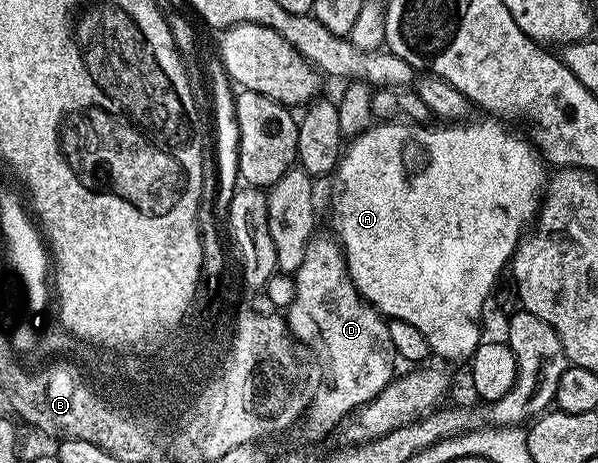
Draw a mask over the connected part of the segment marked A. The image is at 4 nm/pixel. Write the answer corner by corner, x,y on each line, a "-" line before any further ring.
486,115
483,118
483,121
466,119
461,123
434,123
438,125
411,123
406,119
371,124
370,128
358,134
345,146
342,156
338,159
338,167
332,174
334,198
330,201
330,213
334,216
333,232
336,234
338,244
342,246
346,266
358,294
368,304
374,306
383,317
412,323
412,327
416,327
416,331
420,331
420,335
428,339
431,354
439,353
446,361
465,362
478,350
480,344
478,324
482,321
482,308
485,307
498,276
505,269
507,272
514,252
518,250
518,243
527,232
528,226
535,220
548,180
547,166
544,164
542,154
525,136
522,138
518,133
509,133
502,126
505,124
493,116

